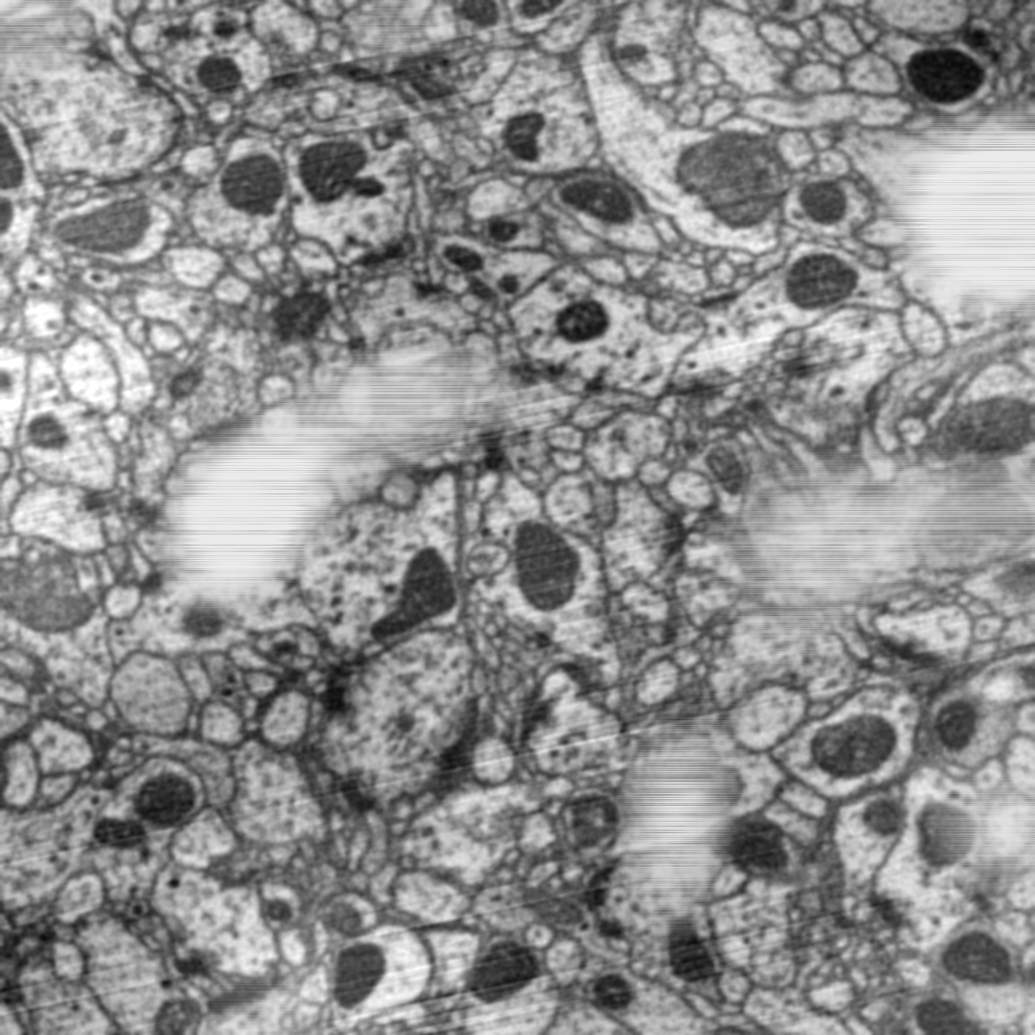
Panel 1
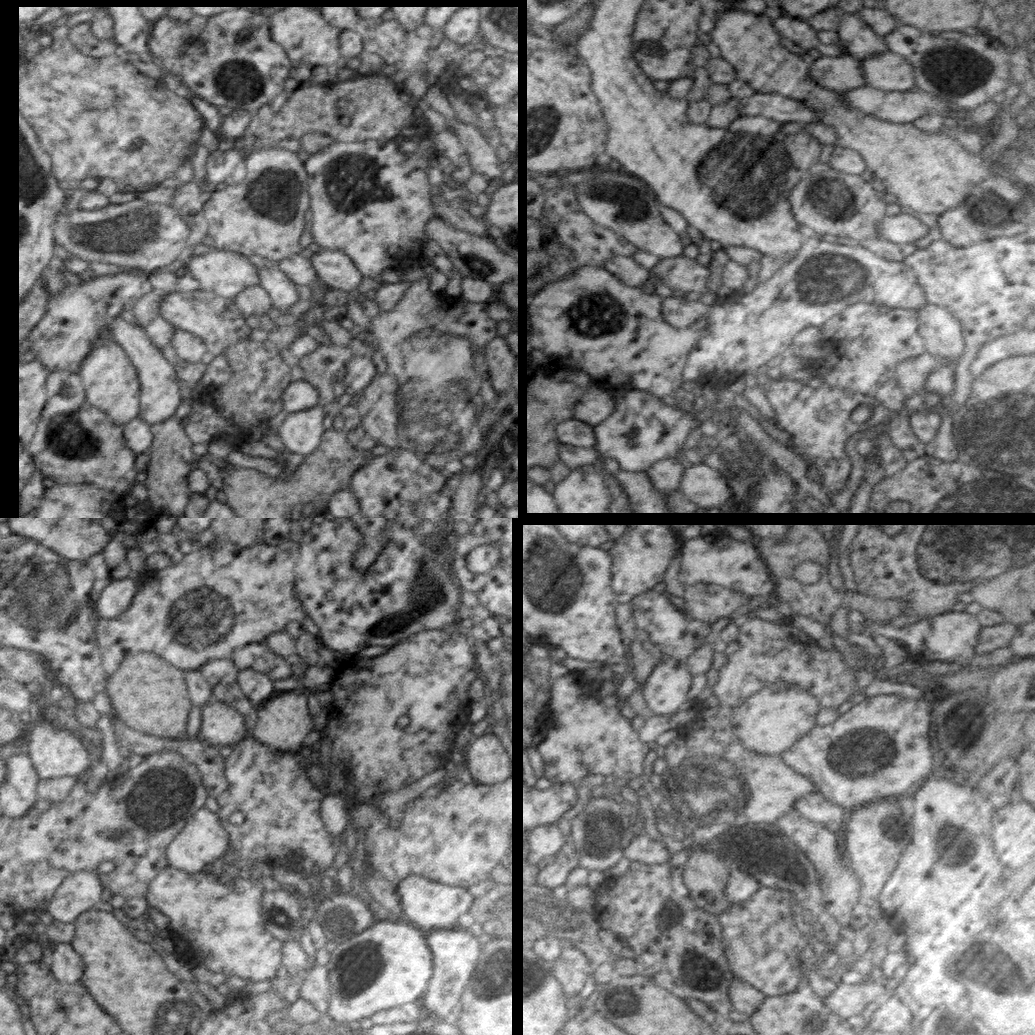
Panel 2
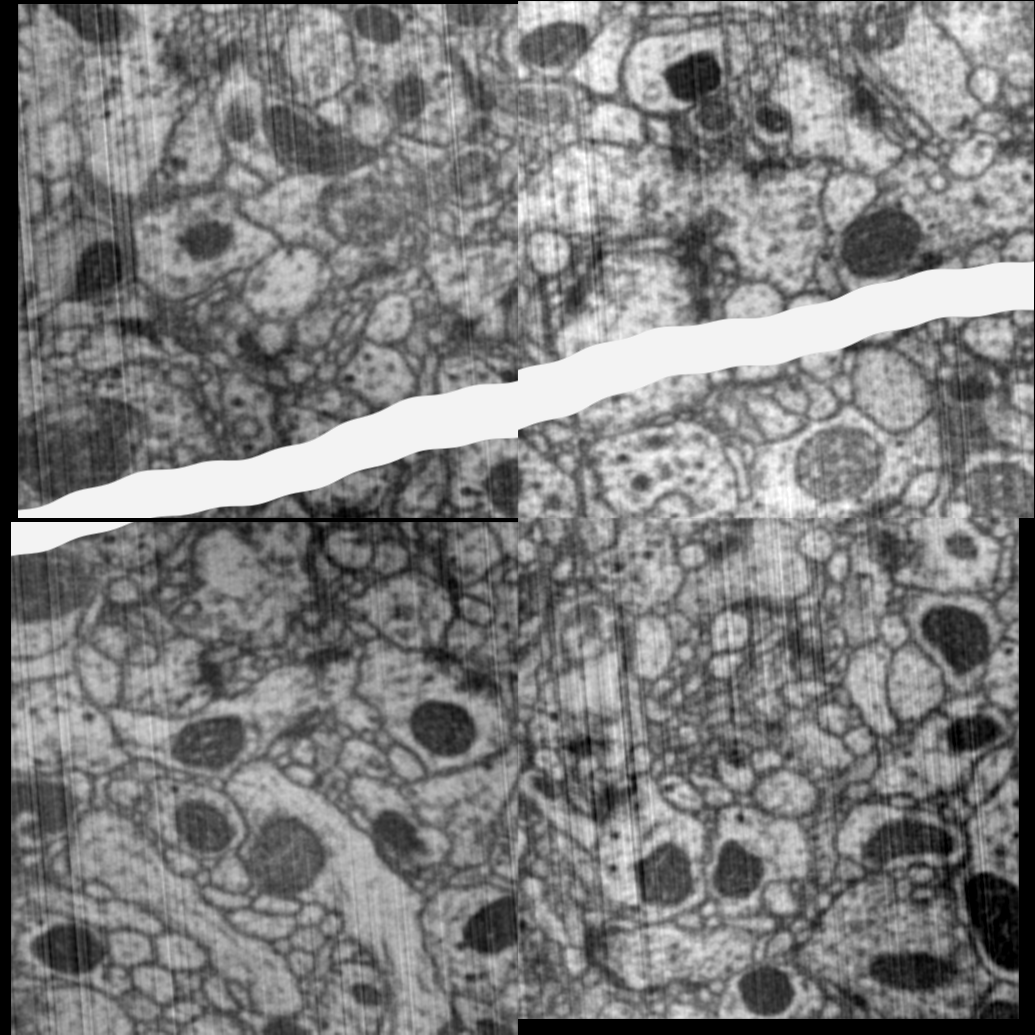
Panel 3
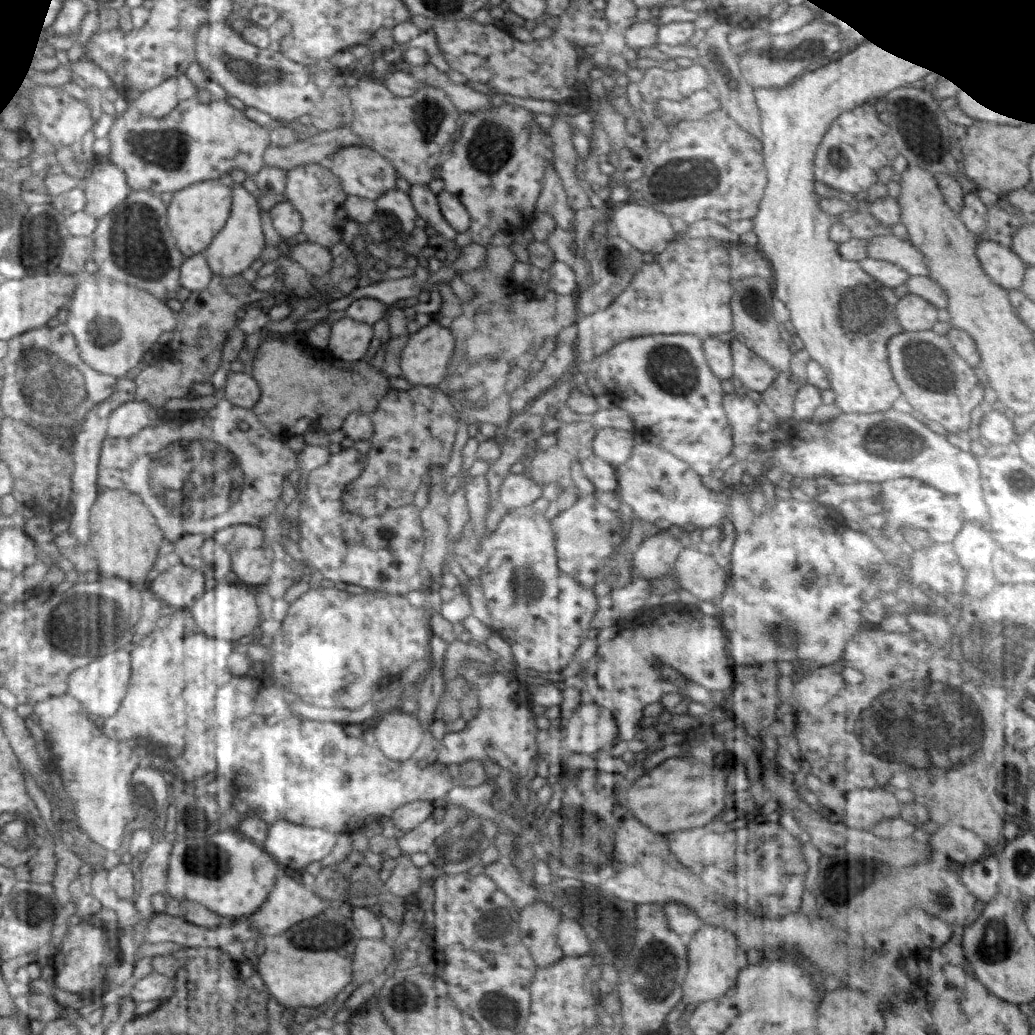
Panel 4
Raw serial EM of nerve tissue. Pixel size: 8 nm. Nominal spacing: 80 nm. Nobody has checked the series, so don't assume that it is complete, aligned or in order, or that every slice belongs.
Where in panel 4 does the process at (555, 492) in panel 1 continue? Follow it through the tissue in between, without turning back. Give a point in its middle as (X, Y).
(586, 535)

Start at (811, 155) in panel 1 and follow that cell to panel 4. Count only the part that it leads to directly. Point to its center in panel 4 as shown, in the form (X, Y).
(914, 313)

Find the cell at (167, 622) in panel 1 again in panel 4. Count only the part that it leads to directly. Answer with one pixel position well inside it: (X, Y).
(124, 465)

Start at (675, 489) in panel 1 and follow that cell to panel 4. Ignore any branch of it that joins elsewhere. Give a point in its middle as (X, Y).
(699, 575)

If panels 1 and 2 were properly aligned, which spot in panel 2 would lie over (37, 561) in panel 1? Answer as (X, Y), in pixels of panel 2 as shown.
(31, 561)

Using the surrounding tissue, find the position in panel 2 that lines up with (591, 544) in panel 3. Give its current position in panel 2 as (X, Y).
(450, 510)

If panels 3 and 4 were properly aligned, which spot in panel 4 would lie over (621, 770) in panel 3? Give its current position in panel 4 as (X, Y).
(497, 250)

